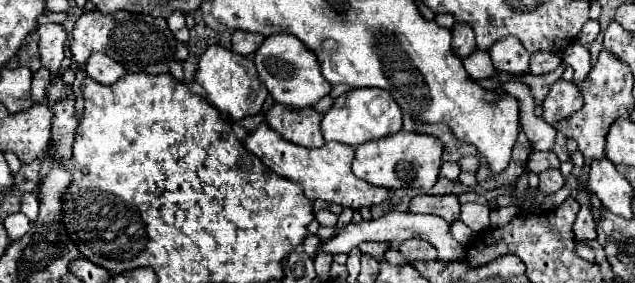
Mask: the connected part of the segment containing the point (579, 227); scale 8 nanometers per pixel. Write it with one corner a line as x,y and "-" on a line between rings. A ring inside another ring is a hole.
581,189
575,199
581,205
581,211
573,223
573,233
575,241
579,243
589,243
595,239
595,219
591,215
591,203
589,203
589,189

